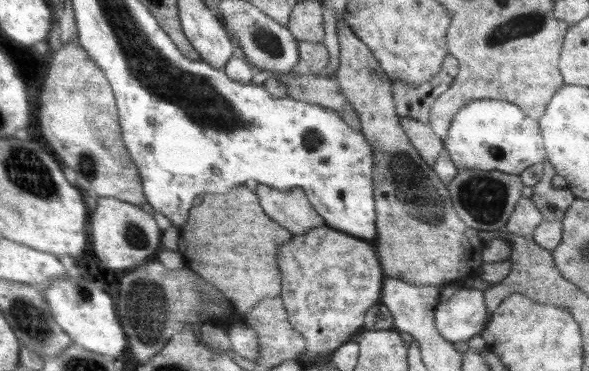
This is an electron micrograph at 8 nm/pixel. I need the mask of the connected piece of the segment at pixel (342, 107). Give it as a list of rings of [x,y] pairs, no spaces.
[[[269,73],[271,77],[285,84],[287,96],[297,101],[315,104],[321,107],[328,107],[336,111],[343,120],[353,126],[355,130],[360,130],[359,117],[351,104],[341,95],[339,85],[335,78],[318,76],[313,73],[303,73],[303,75]]]

